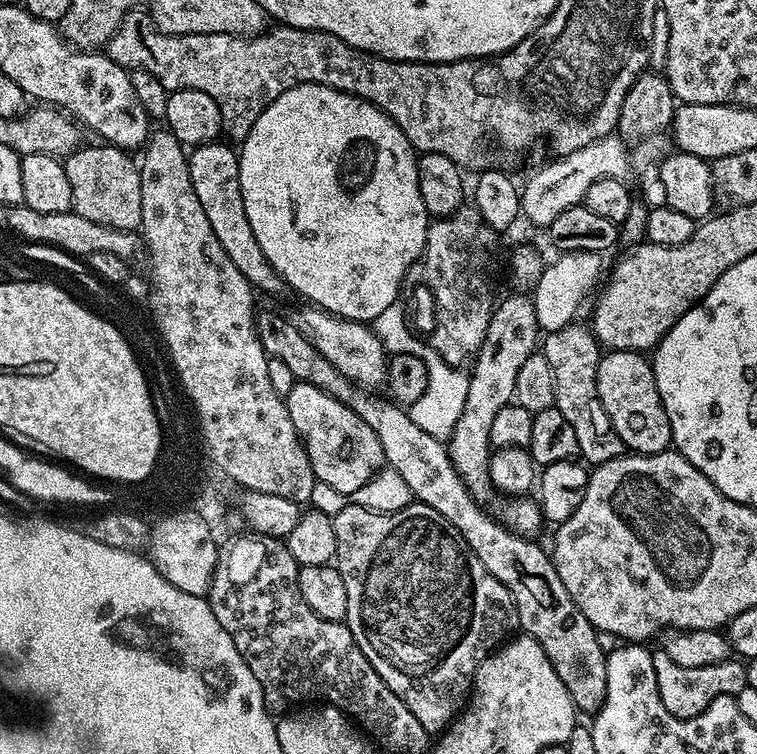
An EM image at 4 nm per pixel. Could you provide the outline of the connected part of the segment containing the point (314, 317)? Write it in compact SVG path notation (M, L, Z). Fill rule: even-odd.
M303 306L296 313L291 313L290 319L298 330L307 338L330 362L330 366L337 368L346 378L350 378L360 387L369 390L385 383L388 378L389 353L384 343L376 337L375 331L367 323L358 320L343 320L341 316L335 316L332 312L326 312L323 308L315 306Z

